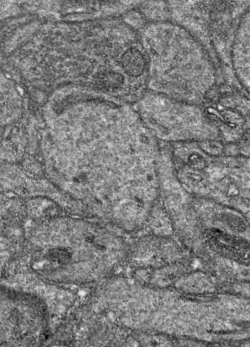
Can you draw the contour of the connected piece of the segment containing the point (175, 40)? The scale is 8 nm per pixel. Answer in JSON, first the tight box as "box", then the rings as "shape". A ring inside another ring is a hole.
{"box":[138,22,215,105],"shape":[[[147,22],[138,31],[140,42],[149,58],[147,90],[163,94],[176,101],[202,105],[206,93],[215,84],[215,68],[203,46],[183,27],[168,22]]]}

